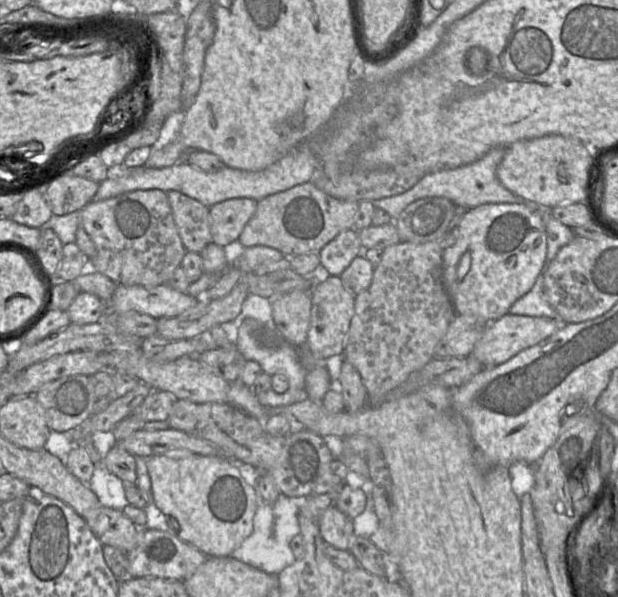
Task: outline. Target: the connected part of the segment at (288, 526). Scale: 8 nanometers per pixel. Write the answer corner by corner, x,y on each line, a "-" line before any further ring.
280,493
273,504
274,529
271,533
260,533
253,530
252,534
232,552
231,556
275,577
284,568
294,564
297,559
290,548
290,541
301,533
298,522
301,499
303,498
290,498

